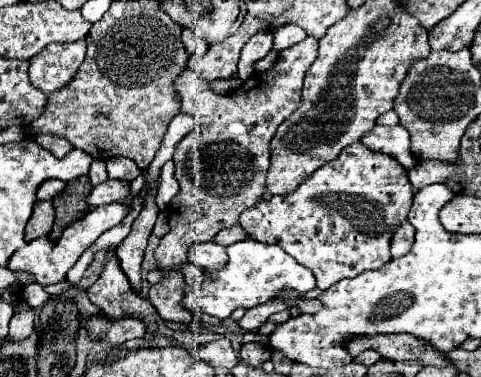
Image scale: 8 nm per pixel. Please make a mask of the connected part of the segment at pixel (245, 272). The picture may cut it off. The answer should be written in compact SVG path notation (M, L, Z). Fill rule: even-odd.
M243 239L239 243L229 245L227 249L227 265L223 269L201 269L199 265L185 263L173 269L179 269L185 277L185 297L181 305L189 309L195 319L203 315L211 315L219 321L227 319L235 309L249 309L259 303L265 303L285 289L293 289L297 293L307 293L315 287L313 273L309 273L303 265L299 265L293 257L289 257L277 245L265 245L255 239Z

